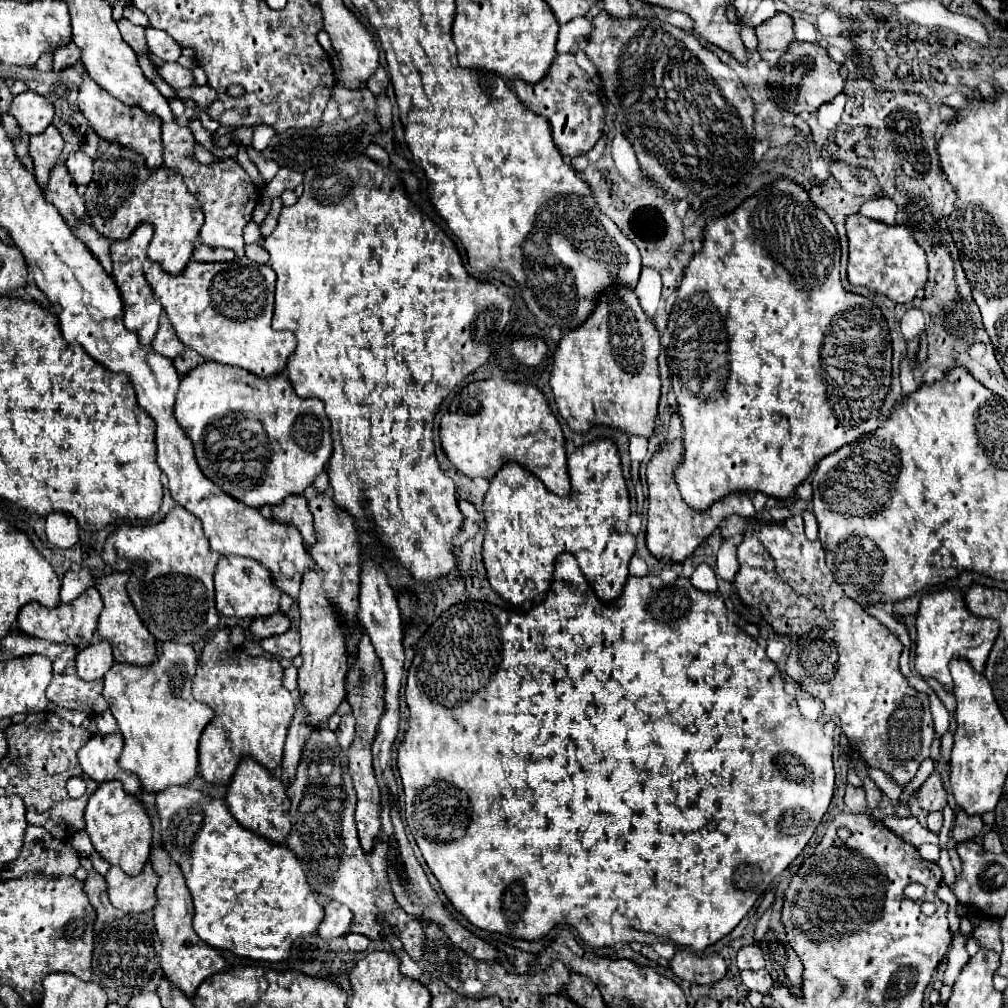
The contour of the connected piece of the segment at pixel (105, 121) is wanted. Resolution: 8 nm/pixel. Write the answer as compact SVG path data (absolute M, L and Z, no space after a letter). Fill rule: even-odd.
M88 74L84 76L84 82L78 92L78 106L84 118L90 122L92 130L108 142L116 142L128 150L136 150L148 166L148 170L158 170L162 166L162 140L160 140L160 118L146 114L138 106L126 106L112 98L106 90L102 90Z

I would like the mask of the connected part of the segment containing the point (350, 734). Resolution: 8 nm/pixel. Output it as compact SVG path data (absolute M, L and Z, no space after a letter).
M352 714L342 716L342 722L340 722L338 730L336 730L336 738L338 738L338 742L340 742L340 746L344 750L350 748L352 740L354 740L354 716Z

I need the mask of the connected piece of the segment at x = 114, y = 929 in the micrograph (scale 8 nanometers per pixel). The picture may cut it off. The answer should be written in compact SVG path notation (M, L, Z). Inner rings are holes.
M96 870L88 872L88 878L84 880L84 892L88 896L88 900L92 902L94 910L96 910L96 922L94 922L94 956L92 956L92 972L98 978L102 988L110 988L116 990L120 994L140 994L140 992L154 992L160 978L162 978L162 970L160 970L160 938L156 938L156 928L152 922L150 914L136 914L136 918L132 918L130 914L124 914L120 910L116 910L110 900L108 900L108 892L106 892L106 880L104 876L100 876Z

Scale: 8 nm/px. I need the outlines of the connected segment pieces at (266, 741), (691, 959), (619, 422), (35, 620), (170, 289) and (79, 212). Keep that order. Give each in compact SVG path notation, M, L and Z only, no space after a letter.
M218 630L214 638L202 650L202 660L198 664L194 682L192 682L192 696L214 710L214 720L204 728L198 754L200 754L200 776L212 784L228 784L236 772L236 766L242 758L254 758L268 770L276 770L282 762L286 732L296 712L296 704L292 694L282 686L284 670L278 660L268 660L264 656L252 658L242 654L234 648L228 640L228 630Z
M678 950L670 960L672 972L692 984L716 984L726 976L726 962L722 956L700 956L688 950Z
M616 286L616 296L606 294L580 328L564 334L554 352L550 386L570 430L586 434L592 426L610 426L626 436L650 438L658 426L658 350L658 330L642 312L634 290Z
M88 588L82 592L74 602L70 604L60 604L58 608L46 608L38 602L26 604L18 616L18 628L22 634L32 636L32 638L42 638L48 642L60 642L60 644L70 644L76 648L86 648L92 640L98 616L102 610L102 598L96 588Z
M246 256L236 258L232 262L196 262L190 260L186 270L180 276L166 274L160 270L156 262L144 264L144 274L154 290L160 306L168 314L170 324L176 330L176 336L182 340L184 346L196 350L206 360L214 360L226 366L238 366L248 370L254 376L268 378L284 372L290 354L296 348L296 336L292 332L276 332L272 330L272 314L274 314L274 284L276 272L268 264L250 262Z
M58 162L50 170L48 186L44 188L44 196L50 204L58 208L62 218L68 222L68 226L76 226L76 222L86 220L86 206L84 200L76 192L76 184L72 182L72 176L68 174L64 162Z

